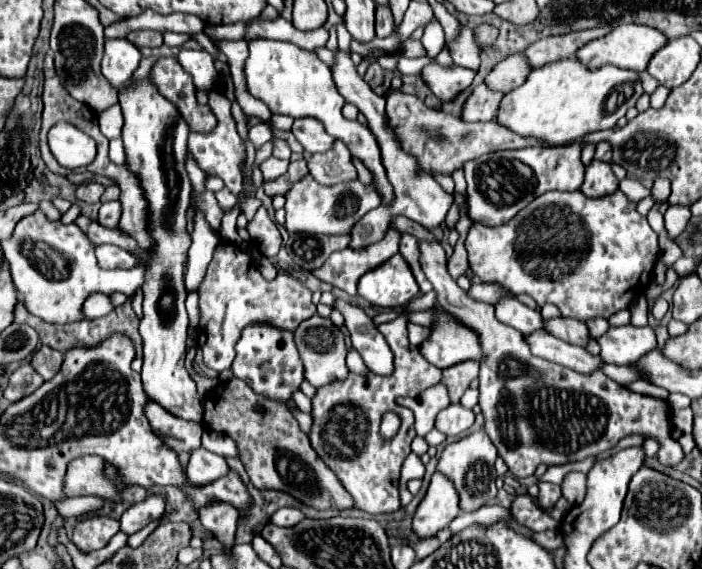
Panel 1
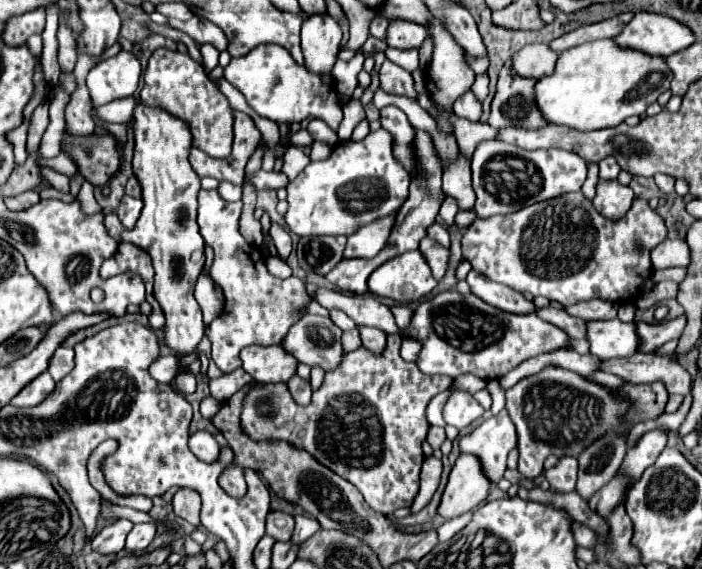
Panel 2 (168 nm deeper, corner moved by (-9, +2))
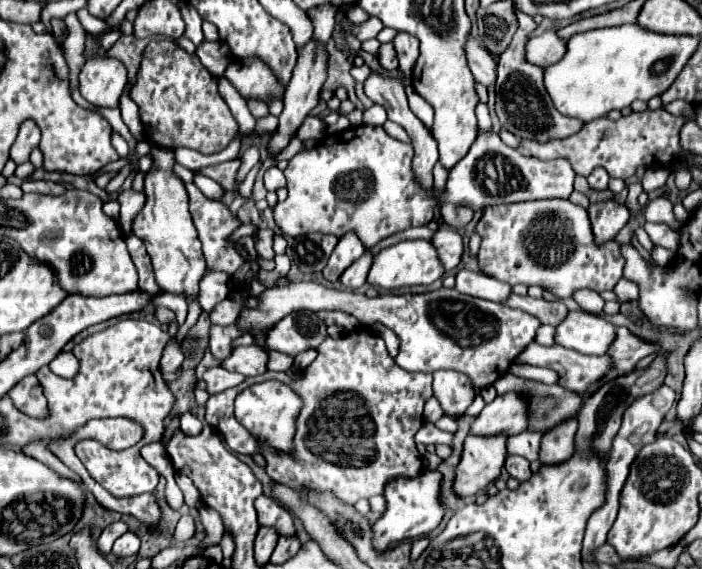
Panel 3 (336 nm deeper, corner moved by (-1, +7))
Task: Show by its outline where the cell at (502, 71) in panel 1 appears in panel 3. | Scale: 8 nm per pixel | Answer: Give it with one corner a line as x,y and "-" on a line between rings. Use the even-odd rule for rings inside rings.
544,32
542,36
530,38
526,42
526,62
546,68
562,58
566,42
562,42
554,32

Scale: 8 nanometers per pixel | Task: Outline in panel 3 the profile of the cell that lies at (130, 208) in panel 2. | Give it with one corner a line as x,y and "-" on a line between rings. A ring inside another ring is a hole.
120,190
118,192
118,202
120,202
120,214
118,214
118,228
124,234
130,234
130,226
136,218
136,214
144,206
144,194
134,192
134,190

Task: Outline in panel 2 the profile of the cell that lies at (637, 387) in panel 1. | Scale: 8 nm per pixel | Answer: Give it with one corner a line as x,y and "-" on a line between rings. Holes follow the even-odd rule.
597,371
586,378
608,388
616,388
620,385
626,384
626,382
622,381
622,379
620,379
618,376
604,371

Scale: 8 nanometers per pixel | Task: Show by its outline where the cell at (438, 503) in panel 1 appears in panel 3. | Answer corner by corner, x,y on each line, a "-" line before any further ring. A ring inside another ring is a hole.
466,436
458,466
454,468
454,494
458,498
476,496
500,476
506,460
506,438

